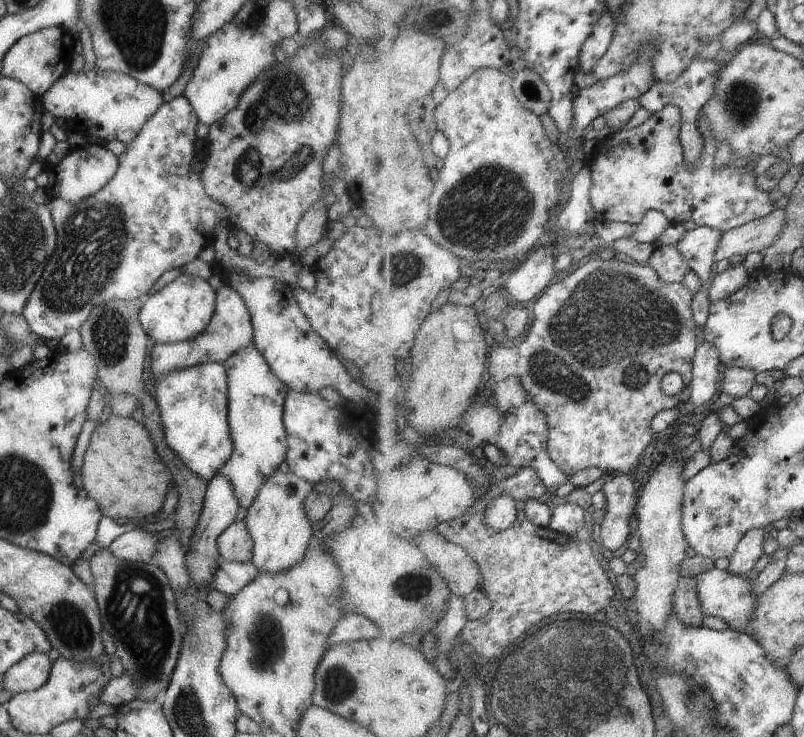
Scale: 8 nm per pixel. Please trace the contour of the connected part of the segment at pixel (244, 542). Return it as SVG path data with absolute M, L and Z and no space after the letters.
M233 519L216 538L221 561L245 562L252 557L252 538L241 519Z

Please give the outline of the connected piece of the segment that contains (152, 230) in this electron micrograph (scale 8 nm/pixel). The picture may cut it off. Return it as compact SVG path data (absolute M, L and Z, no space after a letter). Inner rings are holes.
M181 94L168 101L163 101L157 110L143 123L141 130L130 140L130 143L125 146L125 150L117 157L118 167L115 174L106 182L97 192L94 192L88 197L82 198L75 204L69 204L57 197L49 199L48 207L51 213L52 223L55 227L56 241L55 248L51 256L47 259L37 282L33 285L27 300L21 309L20 315L27 321L30 331L38 337L45 340L59 340L67 331L75 330L81 326L81 323L88 317L92 308L103 304L105 301L115 299L122 301L130 301L133 299L144 299L147 297L148 290L153 286L154 282L165 271L179 268L190 260L197 257L198 252L207 247L213 241L213 227L221 220L228 220L228 208L213 200L204 189L201 173L194 173L190 169L192 161L193 145L195 139L195 125L198 123L198 118L194 113L189 101Z

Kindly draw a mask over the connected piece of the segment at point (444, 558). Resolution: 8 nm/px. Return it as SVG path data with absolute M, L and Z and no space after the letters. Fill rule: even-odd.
M436 530L423 533L415 544L440 570L453 593L465 597L480 588L482 570L464 548L445 540Z

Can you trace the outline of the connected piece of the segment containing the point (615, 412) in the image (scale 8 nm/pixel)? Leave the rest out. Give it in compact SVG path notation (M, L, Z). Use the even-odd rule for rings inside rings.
M603 257L592 258L576 269L573 274L565 277L560 282L553 282L549 285L547 292L539 298L533 305L532 322L528 329L528 334L524 340L517 346L505 347L497 344L492 344L488 355L488 370L495 382L507 380L507 378L520 378L527 394L537 403L537 406L546 414L546 419L549 425L549 442L548 442L548 456L551 457L563 472L568 476L573 476L585 468L591 466L602 470L604 474L622 474L630 473L635 466L639 466L639 458L645 452L645 448L653 442L653 428L651 428L651 420L669 408L677 407L679 401L684 397L672 397L663 392L661 388L661 381L669 372L678 372L683 376L686 382L687 389L694 373L694 358L696 357L696 350L699 346L697 334L695 334L695 318L693 318L693 293L682 283L668 284L657 274L657 271L649 264L641 265L637 262L621 262L619 260L607 259Z

